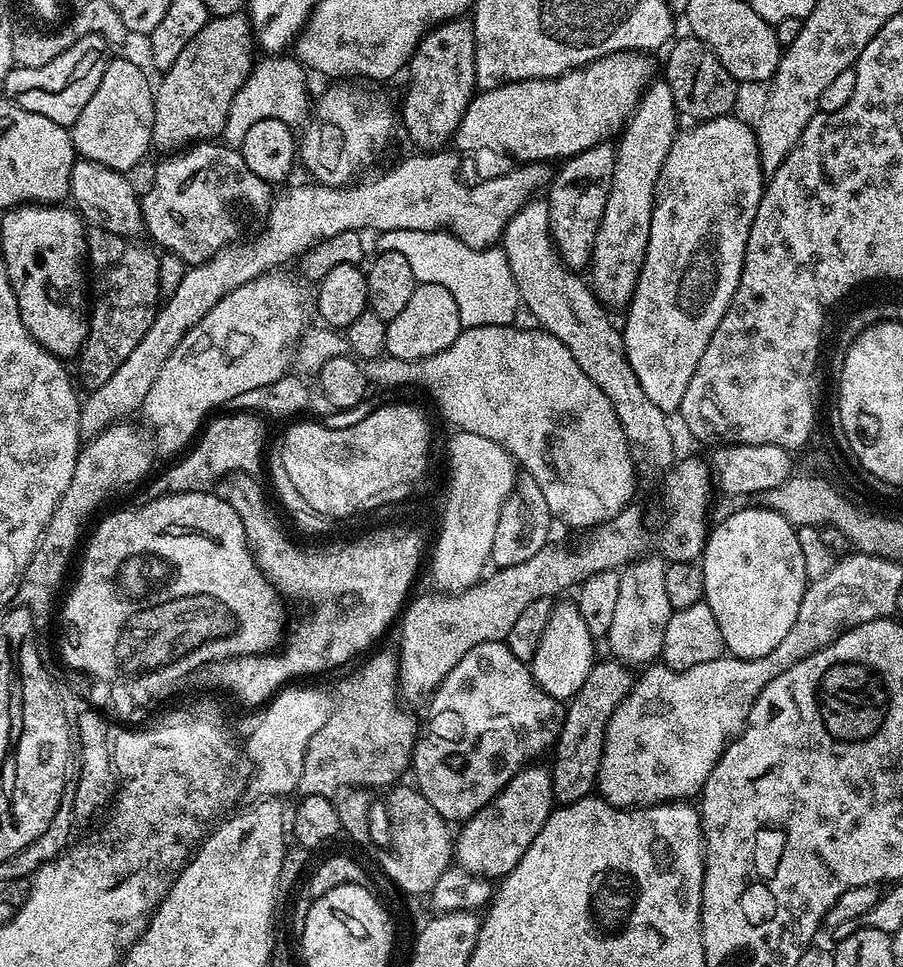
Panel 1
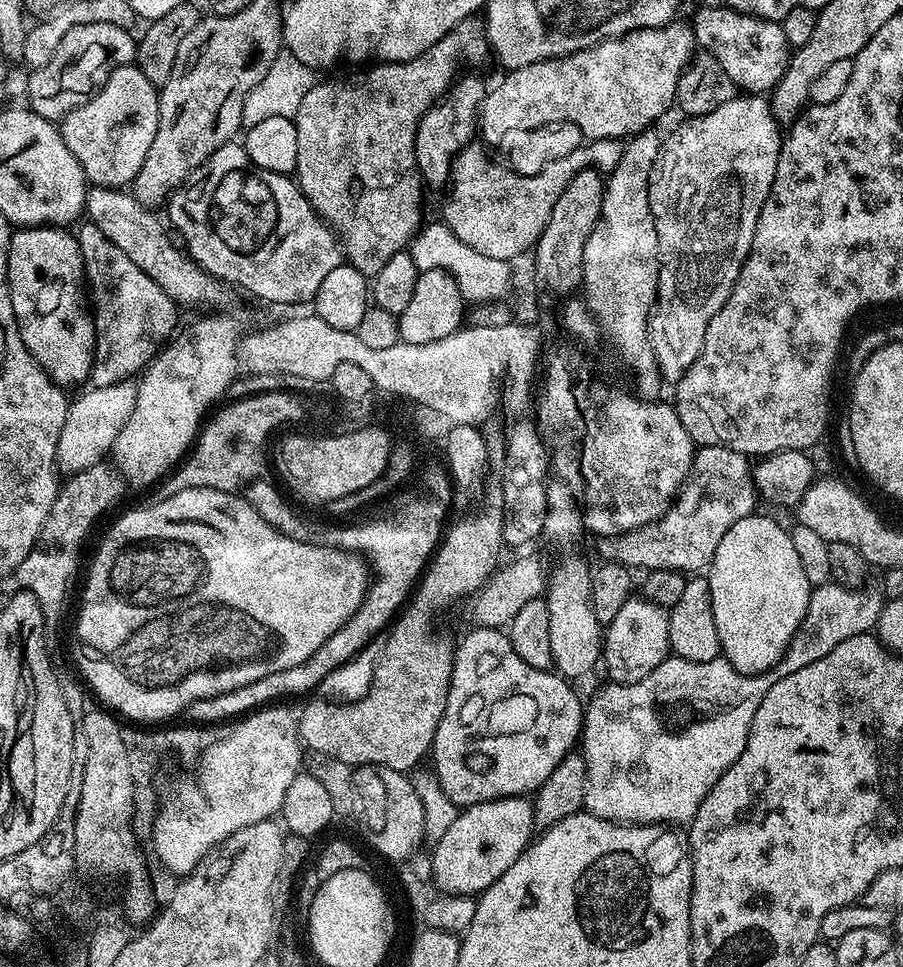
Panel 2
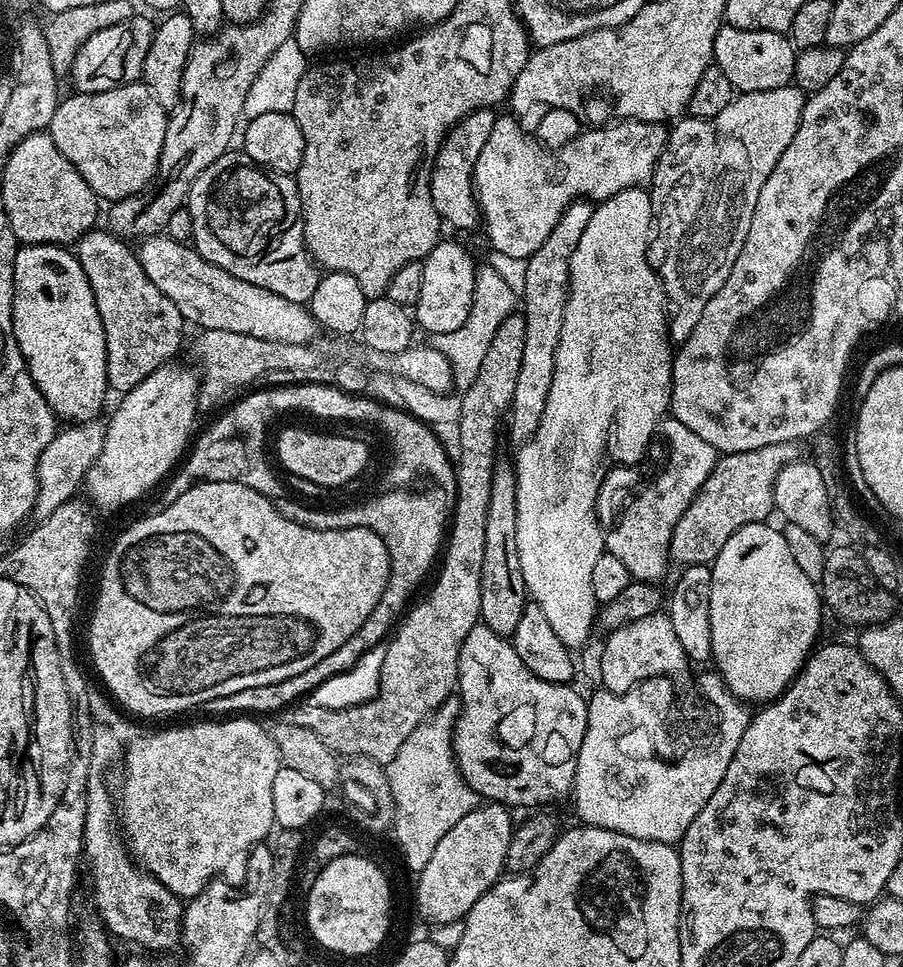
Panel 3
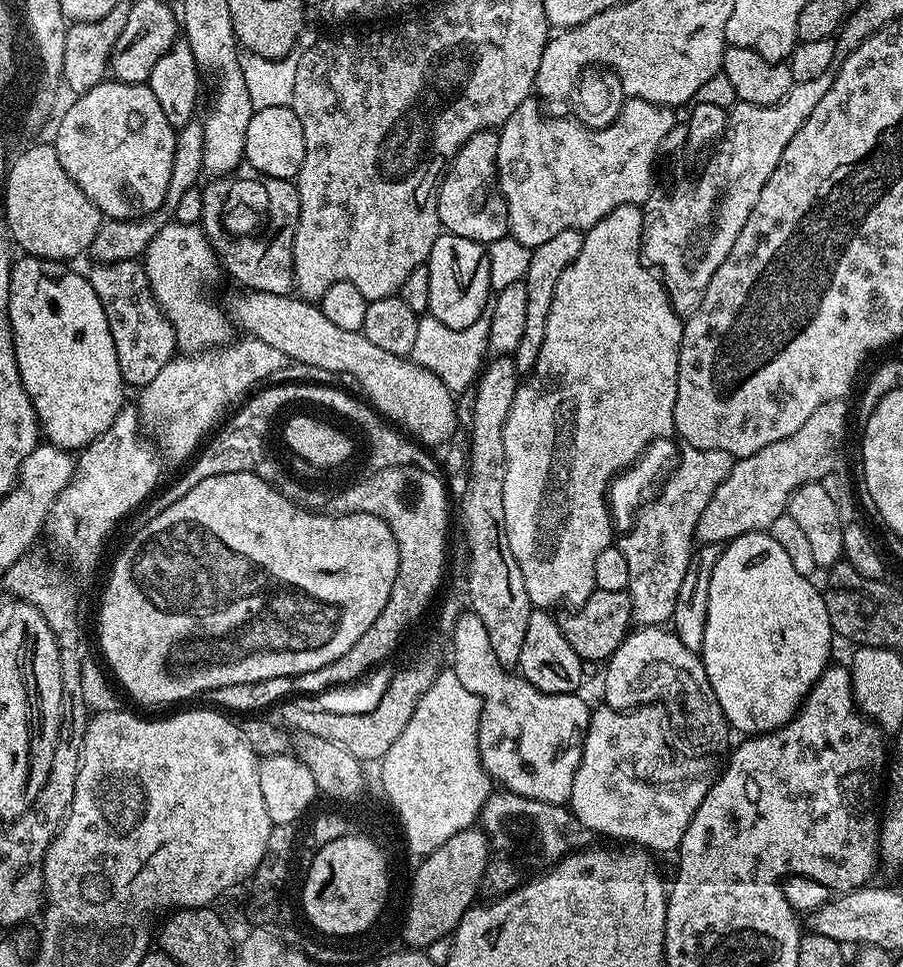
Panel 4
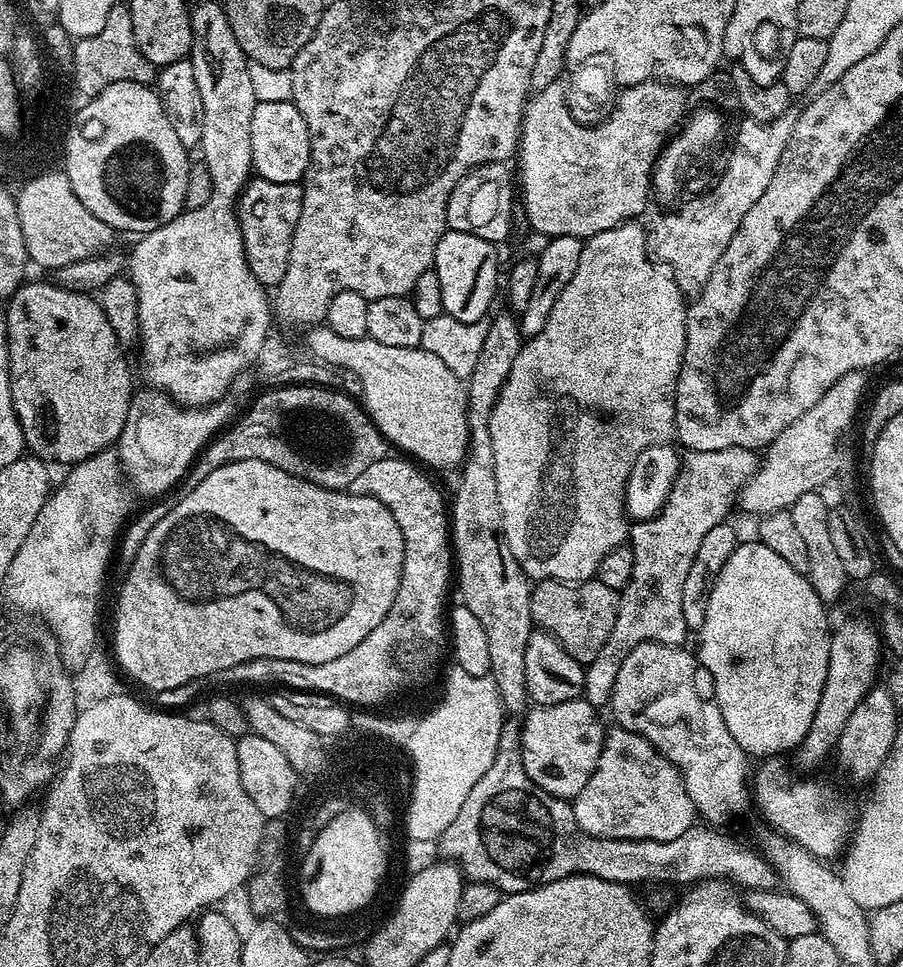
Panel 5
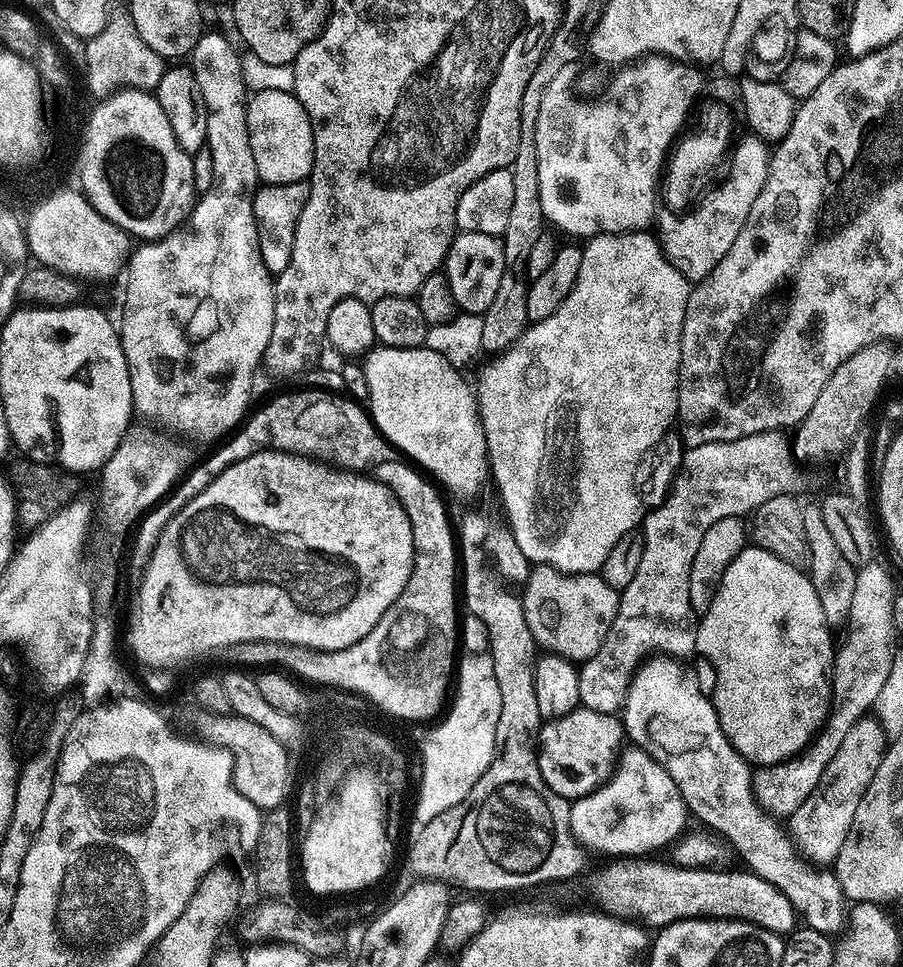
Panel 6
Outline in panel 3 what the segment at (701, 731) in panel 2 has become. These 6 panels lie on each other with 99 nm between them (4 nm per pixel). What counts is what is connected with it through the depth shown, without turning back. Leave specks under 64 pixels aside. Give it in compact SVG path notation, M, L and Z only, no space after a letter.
M709 670L700 676L698 682L699 690L707 690L708 693L716 700L716 704L722 706L722 731L720 731L720 744L714 751L708 752L708 756L700 756L700 760L684 760L684 764L680 764L680 768L671 768L660 764L660 760L656 760L652 756L652 748L650 747L650 738L646 738L643 731L639 727L634 726L628 721L628 707L621 706L620 700L614 698L614 692L607 690L599 690L593 696L587 697L588 717L586 718L586 734L582 738L582 750L578 750L578 762L576 763L576 777L572 779L571 799L576 799L576 812L581 816L585 825L593 828L605 828L606 830L614 830L618 834L630 834L630 838L642 838L650 842L666 842L673 846L679 845L680 840L686 834L686 830L690 826L690 822L694 822L694 818L698 818L698 810L702 810L702 806L706 806L706 802L710 798L710 794L714 794L714 790L718 790L718 782L722 782L722 778L726 778L726 770L730 766L730 762L734 758L734 750L738 750L738 742L742 742L742 734L746 734L746 726L750 719L750 708L745 701L737 700L736 696L728 688L724 687L724 681L720 679L715 671Z

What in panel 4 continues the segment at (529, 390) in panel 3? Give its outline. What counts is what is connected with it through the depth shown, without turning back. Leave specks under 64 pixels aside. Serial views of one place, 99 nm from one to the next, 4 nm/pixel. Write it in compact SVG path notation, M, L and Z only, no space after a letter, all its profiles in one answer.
M579 228L562 230L562 234L554 234L550 242L542 242L542 246L532 249L530 266L523 281L526 286L526 330L522 334L522 342L518 342L514 353L517 373L531 372L542 342L546 338L546 318L550 314L550 302L554 302L554 294L558 282L562 278L562 270L578 258L578 250L584 245L584 232Z

